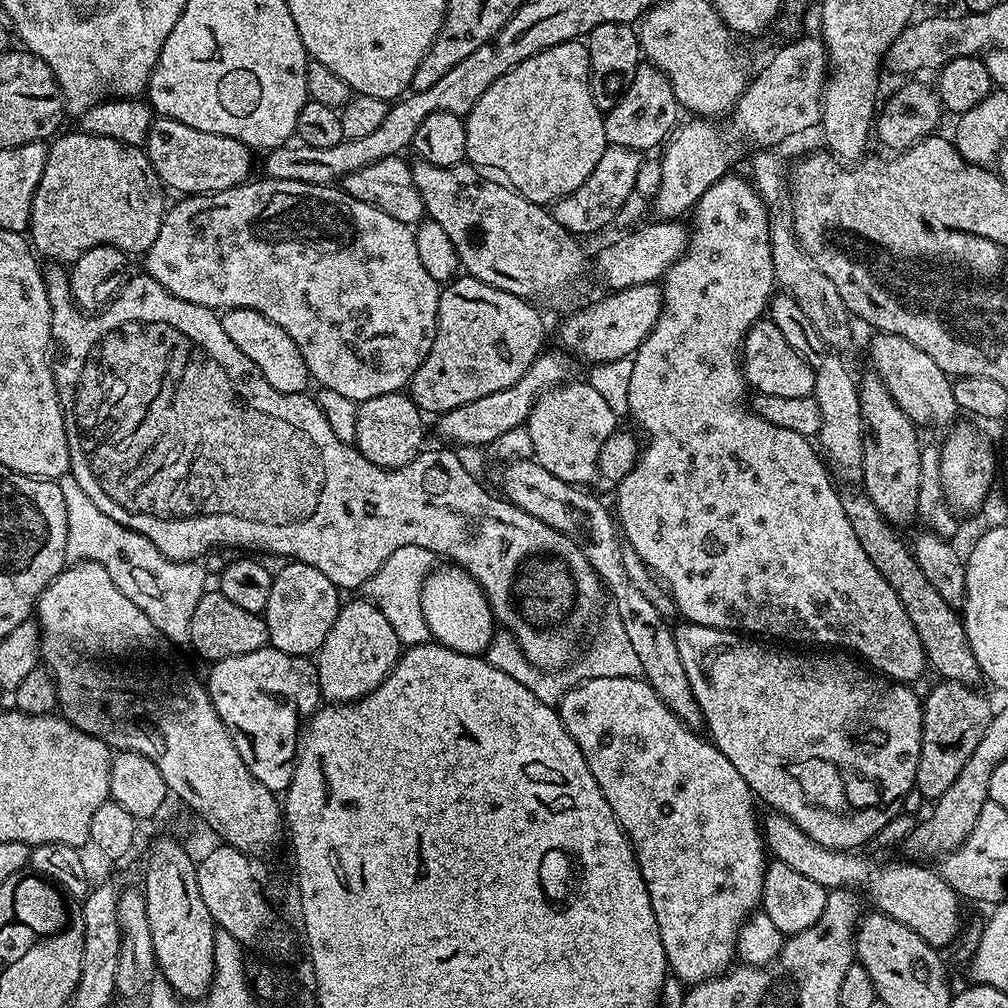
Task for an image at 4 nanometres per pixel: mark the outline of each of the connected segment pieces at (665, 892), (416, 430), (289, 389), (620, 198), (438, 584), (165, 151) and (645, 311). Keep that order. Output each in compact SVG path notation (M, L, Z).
M631 676L630 678L583 680L581 684L574 684L572 689L560 699L558 711L560 721L566 726L570 738L574 738L574 742L578 742L578 750L582 750L582 758L586 758L586 766L590 766L590 774L594 774L594 782L598 782L606 802L610 802L610 810L614 810L614 818L618 818L618 822L624 827L624 832L632 844L640 873L646 882L646 890L650 894L650 906L654 910L654 918L658 922L662 950L666 950L671 975L673 977L676 975L678 979L685 980L685 985L691 986L728 971L737 959L736 943L742 922L761 907L760 899L766 867L762 824L758 816L756 820L758 801L753 796L746 778L742 778L742 774L738 774L738 770L734 770L734 762L730 762L730 758L726 758L726 754L718 751L711 739L705 738L699 731L687 728L666 706L666 702L662 702L662 698L658 698L656 691L643 678Z
M403 391L378 394L378 398L359 401L356 410L354 447L374 466L401 468L411 462L425 447L424 420L419 406Z
M249 308L227 309L220 316L220 321L222 330L226 330L226 334L230 334L230 342L234 342L234 346L238 346L238 350L242 350L242 354L246 358L250 358L250 362L254 362L254 366L258 366L258 370L262 370L266 382L270 382L270 386L274 386L274 390L278 390L282 394L294 394L307 389L307 384L310 384L308 367L298 346L294 346L294 338L290 338L290 334L286 334L286 330L282 330L282 326L270 322L270 318L258 314L258 310Z
M609 144L602 158L598 158L598 166L594 166L590 178L586 178L586 182L582 182L578 190L566 194L551 205L550 211L553 218L566 231L580 238L590 235L591 232L602 231L607 224L611 225L616 219L618 209L622 207L622 202L626 202L626 198L630 198L630 194L636 191L634 178L638 178L641 159L641 153L632 148Z
M455 566L437 567L422 586L422 608L428 635L435 643L445 644L456 652L471 656L484 656L498 632L492 607L484 591L466 571Z
M165 116L153 119L146 151L161 184L165 189L180 192L176 194L211 194L230 190L253 175L253 149L238 142L238 138L206 134L206 130L194 130L194 126L186 126Z
M659 283L617 288L607 294L570 313L560 324L559 347L573 357L589 360L592 366L635 356L663 308L663 289Z

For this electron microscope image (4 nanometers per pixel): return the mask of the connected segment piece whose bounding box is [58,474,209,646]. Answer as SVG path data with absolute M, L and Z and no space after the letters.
M72 475L61 476L58 483L62 490L62 498L66 502L66 554L68 560L98 562L104 567L106 574L110 574L110 578L114 578L114 586L118 586L118 590L122 590L122 594L126 594L126 598L130 598L130 602L134 602L134 606L138 606L138 610L142 610L142 614L146 614L146 618L150 618L150 622L154 622L154 626L169 644L173 646L190 645L190 617L193 616L194 609L198 606L198 598L202 598L209 587L208 572L203 568L203 563L166 558L162 554L162 550L158 550L158 546L154 546L154 542L150 542L150 538L114 522L114 518L110 518L110 514L102 514L102 510L98 510L98 506L94 506L94 502L90 502L86 490L82 490L82 486L78 486L78 482Z

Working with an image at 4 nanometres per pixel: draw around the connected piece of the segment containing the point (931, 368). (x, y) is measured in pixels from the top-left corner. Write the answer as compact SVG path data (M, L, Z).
M881 332L873 337L871 367L882 378L886 390L890 390L894 402L902 406L902 410L917 429L947 429L957 419L955 416L958 416L958 409L954 402L952 380L938 366L938 362L934 362L930 354L918 350L918 346L906 342L906 338L901 336Z

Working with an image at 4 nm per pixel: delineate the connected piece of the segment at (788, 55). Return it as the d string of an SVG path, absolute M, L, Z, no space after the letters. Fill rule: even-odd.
M815 35L804 36L801 40L792 40L789 44L784 44L768 61L764 64L764 69L760 73L753 75L748 81L748 86L745 88L744 92L738 98L736 107L732 109L730 115L727 117L728 124L720 124L724 122L717 122L712 118L692 118L689 124L681 123L679 127L673 131L672 135L668 137L666 143L663 145L662 153L659 157L660 165L662 166L662 186L658 186L658 194L652 201L652 210L658 214L657 217L660 220L675 220L681 219L682 214L687 215L692 208L695 207L696 203L702 198L702 194L706 194L706 190L710 190L710 186L714 186L714 182L718 182L721 178L729 175L730 168L728 168L728 163L731 160L736 160L740 156L740 152L744 152L747 148L752 148L751 150L768 150L773 146L772 144L780 144L783 140L788 140L791 136L796 136L799 132L804 132L807 128L815 129L820 122L820 100L824 97L824 82L828 78L828 51L824 48L824 41L817 38Z

